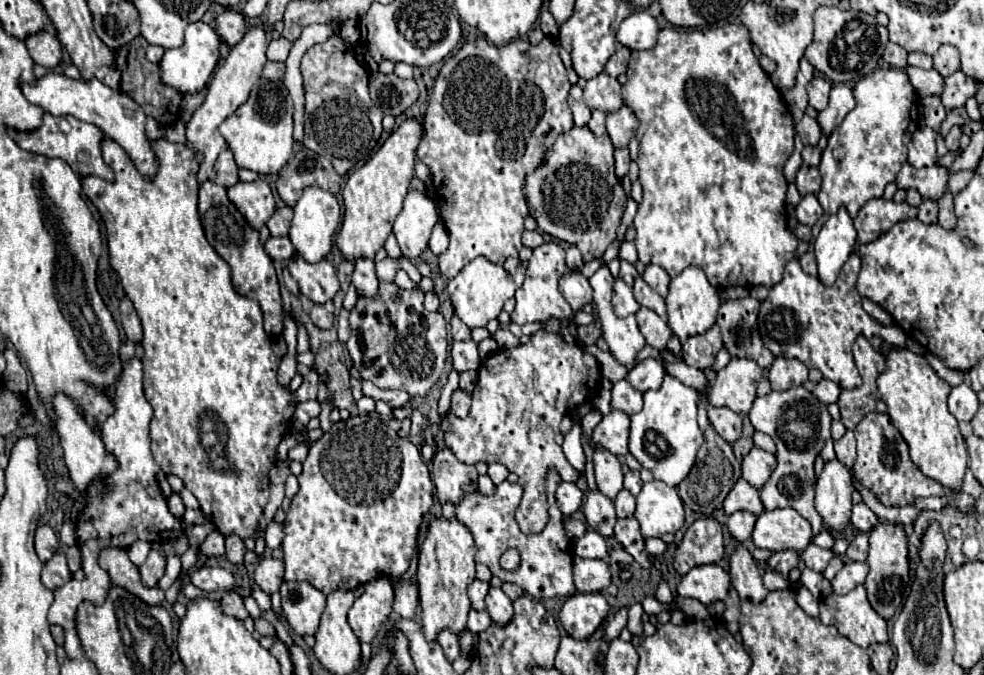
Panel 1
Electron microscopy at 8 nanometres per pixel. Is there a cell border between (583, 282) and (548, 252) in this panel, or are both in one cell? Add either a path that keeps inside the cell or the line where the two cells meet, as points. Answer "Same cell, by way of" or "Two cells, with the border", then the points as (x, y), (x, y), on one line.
Two cells, with the border (570, 271), (570, 273), (563, 275), (559, 279), (558, 288), (559, 291), (563, 294), (565, 301), (567, 301), (567, 303), (575, 311)

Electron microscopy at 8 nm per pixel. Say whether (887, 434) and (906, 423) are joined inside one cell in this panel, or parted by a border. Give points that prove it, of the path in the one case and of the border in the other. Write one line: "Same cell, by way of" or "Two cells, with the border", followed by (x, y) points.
Two cells, with the border (888, 413), (893, 425), (907, 442), (914, 464), (921, 470), (923, 475), (934, 479), (945, 487), (947, 491)

